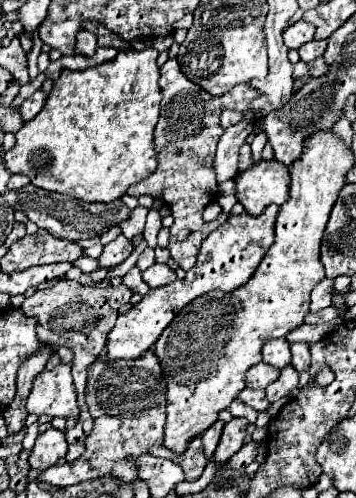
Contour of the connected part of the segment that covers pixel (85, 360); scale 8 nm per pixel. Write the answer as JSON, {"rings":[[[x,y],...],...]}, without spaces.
{"rings":[[[58,280],[52,288],[48,290],[36,290],[32,296],[28,296],[22,304],[22,314],[26,316],[36,316],[38,318],[38,338],[42,342],[50,342],[52,346],[66,346],[74,352],[74,362],[72,362],[72,378],[76,384],[78,392],[78,408],[80,416],[74,428],[66,430],[66,440],[68,444],[74,442],[84,442],[94,426],[94,420],[88,412],[88,406],[84,402],[86,396],[86,370],[88,366],[98,358],[106,344],[106,336],[112,330],[120,306],[130,302],[132,292],[120,284],[120,286],[108,286],[108,288],[88,288],[80,286],[76,280]]]}

